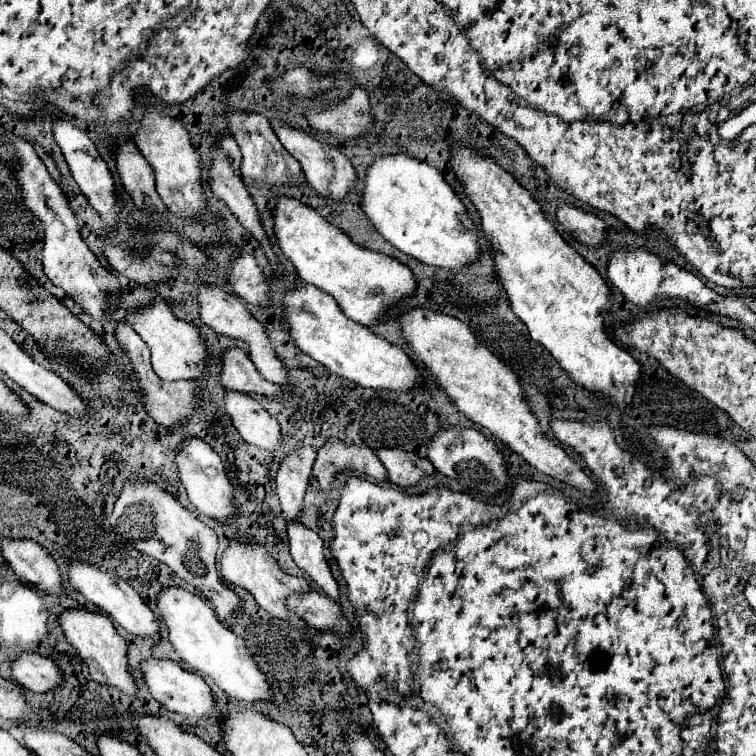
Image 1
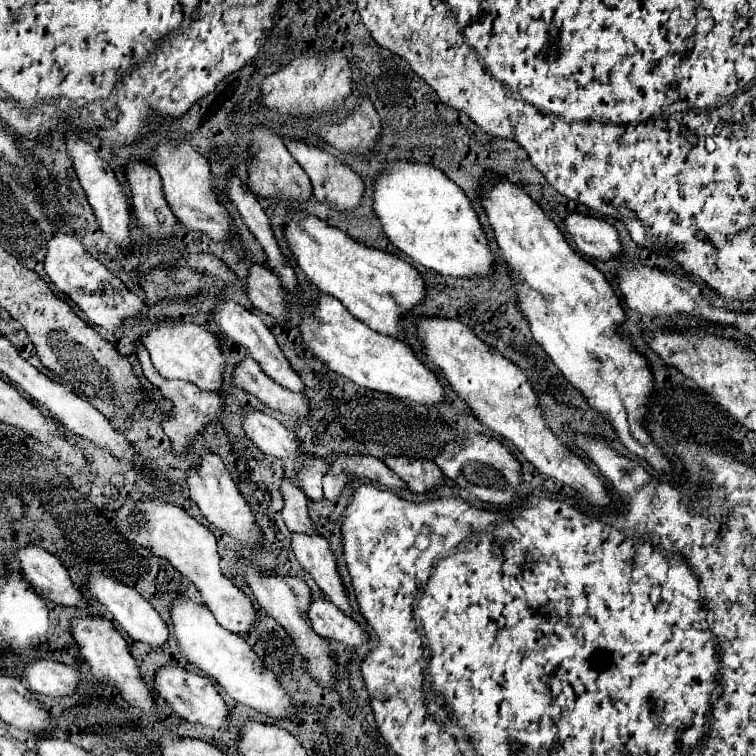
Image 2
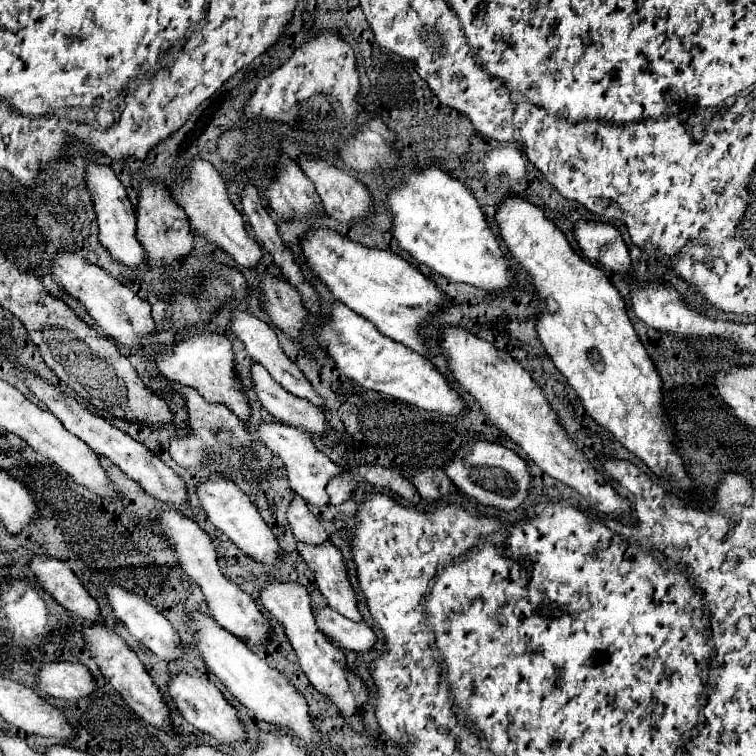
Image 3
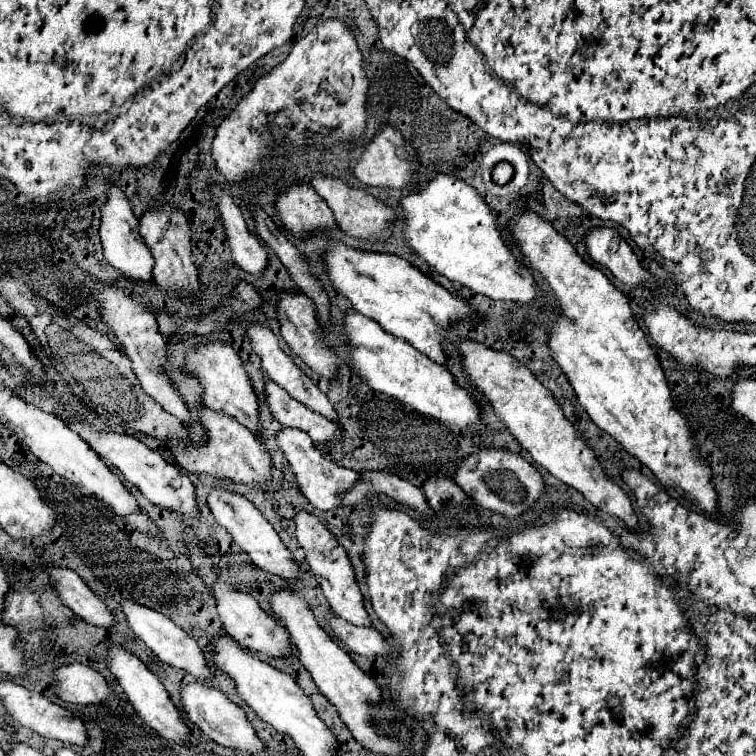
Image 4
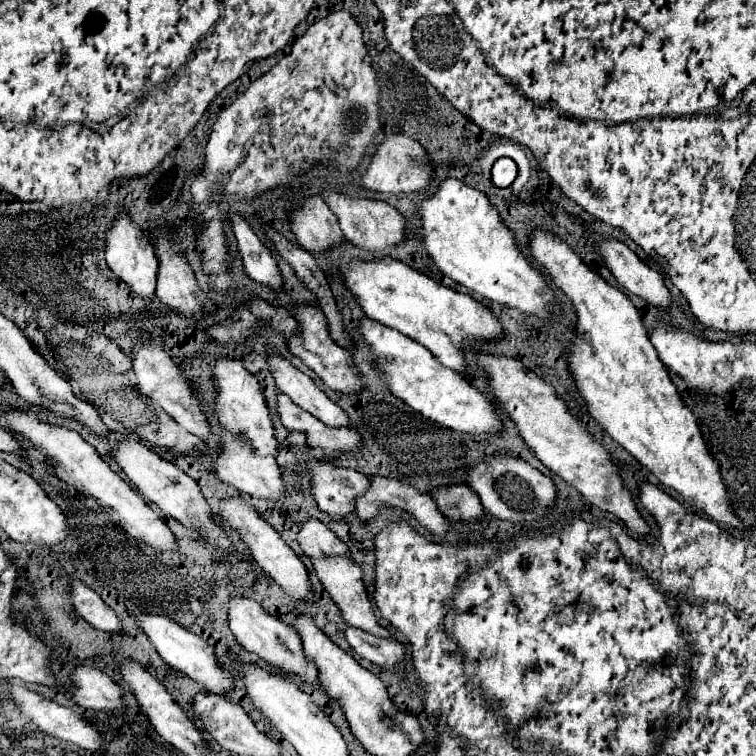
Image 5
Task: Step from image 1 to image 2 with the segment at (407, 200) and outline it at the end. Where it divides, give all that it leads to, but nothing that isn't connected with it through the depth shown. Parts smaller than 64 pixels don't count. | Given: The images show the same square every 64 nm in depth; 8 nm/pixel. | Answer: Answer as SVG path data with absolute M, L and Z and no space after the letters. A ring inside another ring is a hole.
M398 162L374 178L374 210L390 242L424 268L454 278L490 278L494 254L464 190L430 164Z

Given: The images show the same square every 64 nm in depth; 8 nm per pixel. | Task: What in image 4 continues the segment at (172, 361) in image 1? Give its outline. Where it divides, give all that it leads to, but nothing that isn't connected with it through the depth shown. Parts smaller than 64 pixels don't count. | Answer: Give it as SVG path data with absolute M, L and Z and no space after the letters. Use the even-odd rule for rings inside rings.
M214 340L214 342L208 342L208 344L198 344L196 348L192 348L186 354L184 370L188 374L198 376L200 384L206 390L204 404L208 408L214 408L216 412L222 412L222 414L242 422L242 426L246 426L250 432L256 434L258 440L262 440L262 436L260 436L260 410L258 410L258 400L256 400L252 380L246 374L240 356L236 354L236 350L228 342Z

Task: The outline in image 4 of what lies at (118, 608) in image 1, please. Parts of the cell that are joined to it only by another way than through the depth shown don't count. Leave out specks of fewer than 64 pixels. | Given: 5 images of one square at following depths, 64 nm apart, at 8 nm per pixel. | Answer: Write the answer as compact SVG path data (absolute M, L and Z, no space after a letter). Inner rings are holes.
M124 602L124 614L128 618L128 624L130 628L134 630L134 634L144 640L144 644L164 662L164 664L170 664L174 668L180 668L180 670L186 670L188 674L192 674L194 678L198 680L212 680L214 674L204 658L204 650L198 646L198 642L188 634L184 632L180 626L176 626L170 618L166 618L164 614L156 612L156 610L150 610L142 604L136 604L136 602Z

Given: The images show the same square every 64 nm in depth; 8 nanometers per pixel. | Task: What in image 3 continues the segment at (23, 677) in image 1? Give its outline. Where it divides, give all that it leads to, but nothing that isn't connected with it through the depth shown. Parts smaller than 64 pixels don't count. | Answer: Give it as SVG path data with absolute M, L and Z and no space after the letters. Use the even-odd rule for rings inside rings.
M48 662L38 672L38 688L54 698L78 700L96 692L96 680L82 664Z

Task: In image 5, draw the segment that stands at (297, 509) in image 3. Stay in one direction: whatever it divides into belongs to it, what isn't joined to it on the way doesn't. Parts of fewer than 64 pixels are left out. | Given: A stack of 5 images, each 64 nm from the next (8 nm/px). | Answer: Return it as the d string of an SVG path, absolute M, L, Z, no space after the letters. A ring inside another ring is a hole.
M320 520L304 522L298 544L310 558L326 558L326 556L350 556L348 546Z

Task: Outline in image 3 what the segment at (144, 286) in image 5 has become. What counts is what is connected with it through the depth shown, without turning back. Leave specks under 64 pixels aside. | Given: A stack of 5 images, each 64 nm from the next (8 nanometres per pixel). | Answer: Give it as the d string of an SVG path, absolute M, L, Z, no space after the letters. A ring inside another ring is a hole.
M88 164L86 166L86 186L90 188L90 196L94 200L102 246L110 252L114 262L130 266L130 268L142 268L146 264L146 252L142 244L136 240L136 214L116 174L108 166Z

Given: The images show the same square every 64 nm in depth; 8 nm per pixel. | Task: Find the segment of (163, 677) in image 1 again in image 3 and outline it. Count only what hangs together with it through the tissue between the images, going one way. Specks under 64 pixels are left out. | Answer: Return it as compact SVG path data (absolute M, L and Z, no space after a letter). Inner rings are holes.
M176 674L170 680L170 696L176 702L182 716L200 732L212 734L222 744L248 740L246 728L238 716L238 710L232 704L228 704L228 700L222 696L222 692L208 678L198 678L198 676L190 676L190 674Z

